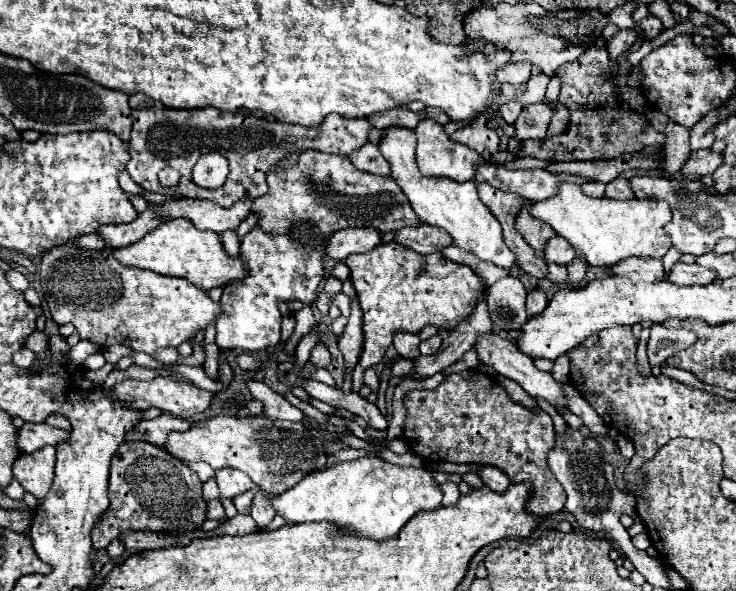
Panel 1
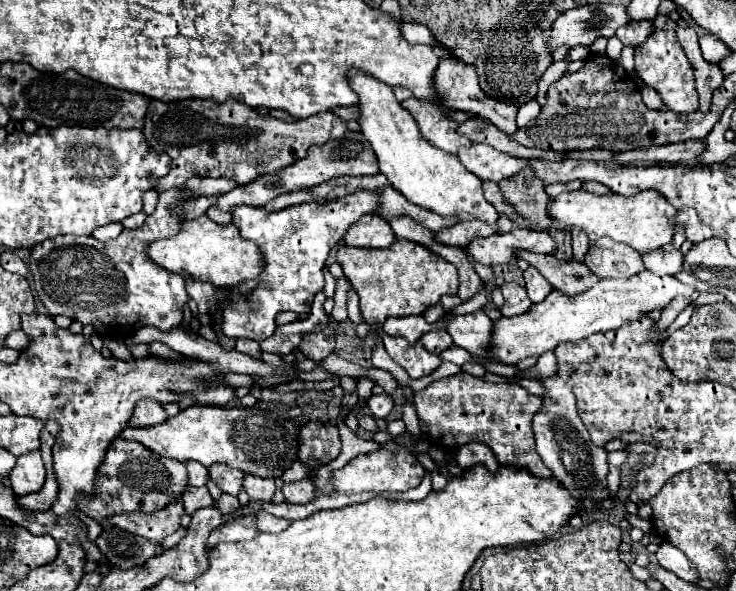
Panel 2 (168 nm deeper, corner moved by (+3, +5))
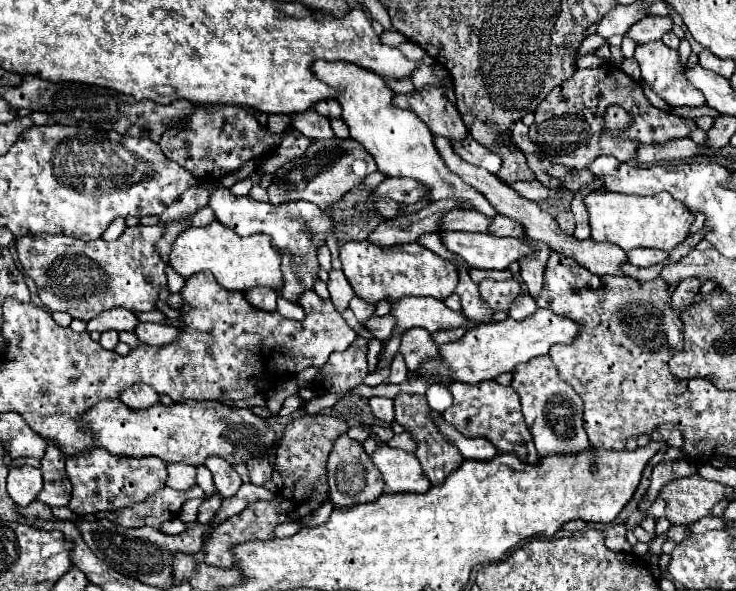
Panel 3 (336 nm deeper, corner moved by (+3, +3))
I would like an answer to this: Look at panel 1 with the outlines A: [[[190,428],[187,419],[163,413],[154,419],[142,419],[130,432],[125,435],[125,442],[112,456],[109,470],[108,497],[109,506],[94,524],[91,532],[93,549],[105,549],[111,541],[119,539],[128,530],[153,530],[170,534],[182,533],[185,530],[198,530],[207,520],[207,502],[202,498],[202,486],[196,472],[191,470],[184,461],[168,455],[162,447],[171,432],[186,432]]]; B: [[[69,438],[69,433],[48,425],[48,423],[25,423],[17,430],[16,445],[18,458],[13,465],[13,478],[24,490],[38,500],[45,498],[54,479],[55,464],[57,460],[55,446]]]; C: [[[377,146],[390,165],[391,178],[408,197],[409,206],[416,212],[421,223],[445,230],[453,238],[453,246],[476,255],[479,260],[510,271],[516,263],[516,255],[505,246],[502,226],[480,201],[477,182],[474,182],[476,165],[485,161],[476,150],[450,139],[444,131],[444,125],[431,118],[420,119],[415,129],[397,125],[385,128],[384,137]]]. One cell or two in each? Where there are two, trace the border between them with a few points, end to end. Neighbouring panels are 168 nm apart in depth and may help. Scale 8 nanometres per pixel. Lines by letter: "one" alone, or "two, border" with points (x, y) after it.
A: two, border (125, 441), (131, 439), (143, 440), (161, 447)
B: two, border (54, 446), (52, 444), (43, 445), (30, 453), (19, 455)
C: two, border (414, 129), (416, 165), (425, 175), (449, 177), (461, 182), (473, 181)

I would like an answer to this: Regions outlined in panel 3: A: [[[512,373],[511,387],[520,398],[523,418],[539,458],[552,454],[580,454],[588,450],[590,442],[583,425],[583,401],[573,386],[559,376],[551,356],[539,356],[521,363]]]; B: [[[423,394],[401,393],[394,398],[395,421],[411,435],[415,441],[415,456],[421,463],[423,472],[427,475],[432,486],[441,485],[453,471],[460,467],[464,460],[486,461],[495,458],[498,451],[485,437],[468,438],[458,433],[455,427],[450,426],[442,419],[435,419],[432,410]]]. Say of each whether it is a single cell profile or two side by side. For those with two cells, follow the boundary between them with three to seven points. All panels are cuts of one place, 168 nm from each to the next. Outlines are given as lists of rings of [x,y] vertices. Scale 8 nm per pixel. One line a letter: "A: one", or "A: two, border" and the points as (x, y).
A: one
B: two, border (436, 421), (437, 429), (464, 459)

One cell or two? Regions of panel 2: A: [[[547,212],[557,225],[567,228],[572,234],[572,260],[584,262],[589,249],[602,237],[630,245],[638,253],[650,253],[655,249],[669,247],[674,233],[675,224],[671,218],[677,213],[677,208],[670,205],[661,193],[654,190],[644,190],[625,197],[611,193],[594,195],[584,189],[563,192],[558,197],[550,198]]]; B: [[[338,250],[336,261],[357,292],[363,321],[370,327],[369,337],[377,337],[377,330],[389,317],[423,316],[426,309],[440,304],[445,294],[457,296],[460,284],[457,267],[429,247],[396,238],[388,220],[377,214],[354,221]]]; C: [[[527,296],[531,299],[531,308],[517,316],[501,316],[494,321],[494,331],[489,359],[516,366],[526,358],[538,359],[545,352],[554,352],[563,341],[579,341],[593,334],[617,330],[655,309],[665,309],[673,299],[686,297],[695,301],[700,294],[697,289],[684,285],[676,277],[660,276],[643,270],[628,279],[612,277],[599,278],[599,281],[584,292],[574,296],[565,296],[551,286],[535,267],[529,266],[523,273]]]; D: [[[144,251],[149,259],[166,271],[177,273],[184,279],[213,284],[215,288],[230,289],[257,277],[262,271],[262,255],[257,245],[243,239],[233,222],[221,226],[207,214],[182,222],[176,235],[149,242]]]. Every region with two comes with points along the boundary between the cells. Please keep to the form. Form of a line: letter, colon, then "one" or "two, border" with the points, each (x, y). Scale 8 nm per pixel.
A: two, border (570, 230), (573, 227), (578, 227), (587, 236), (590, 245)
B: two, border (396, 240), (383, 247), (359, 247), (341, 243)
C: two, border (553, 287), (540, 302), (532, 304)
D: one

